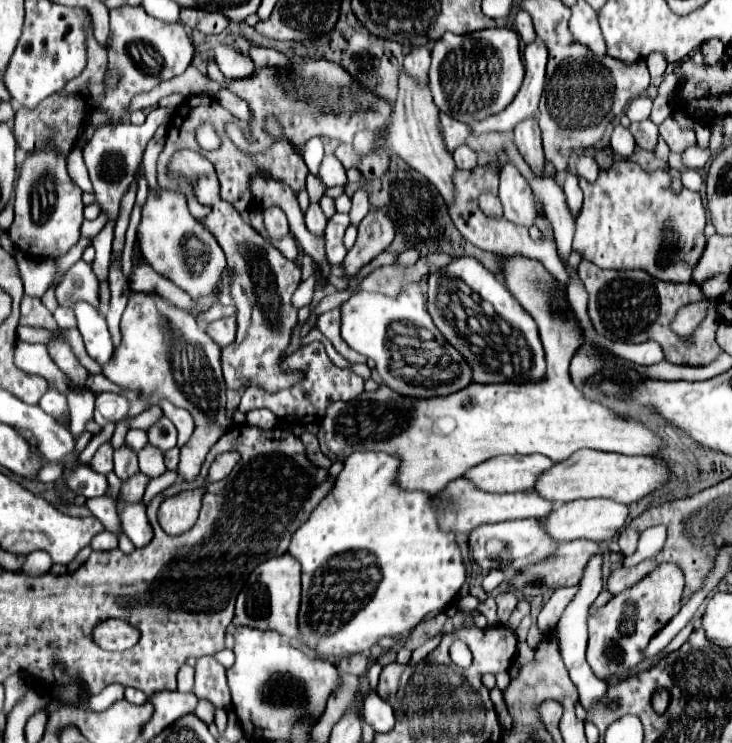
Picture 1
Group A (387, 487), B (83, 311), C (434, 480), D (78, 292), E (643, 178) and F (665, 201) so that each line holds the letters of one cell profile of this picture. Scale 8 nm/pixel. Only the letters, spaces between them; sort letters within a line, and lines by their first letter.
A
B
C
D
E F

